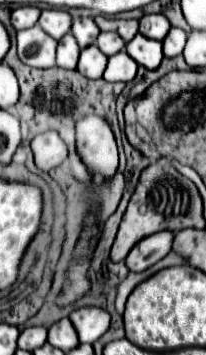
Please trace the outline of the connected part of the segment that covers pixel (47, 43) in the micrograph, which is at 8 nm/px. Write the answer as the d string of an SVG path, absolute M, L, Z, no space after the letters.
M33 26L17 32L17 54L19 60L33 68L51 68L55 64L55 48L57 40L41 30L41 26Z

